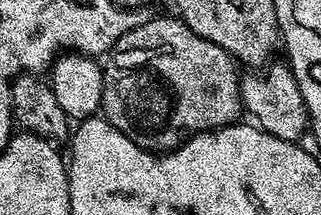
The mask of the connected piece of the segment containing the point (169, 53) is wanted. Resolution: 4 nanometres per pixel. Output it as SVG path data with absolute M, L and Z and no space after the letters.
M154 17L150 21L146 21L146 25L138 25L134 29L130 29L112 46L111 54L107 56L106 62L102 67L104 72L104 92L102 93L103 118L107 119L110 125L114 125L114 129L118 129L126 137L130 137L130 141L134 141L134 145L144 147L147 151L167 153L177 147L181 147L193 135L199 135L202 131L216 131L220 127L228 127L241 118L240 81L242 75L241 72L236 72L236 67L238 68L237 60L227 55L217 43L203 39L201 35L191 31L184 24L183 19L179 17L173 17L173 19Z

